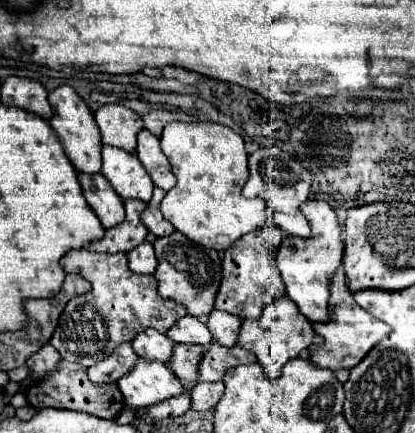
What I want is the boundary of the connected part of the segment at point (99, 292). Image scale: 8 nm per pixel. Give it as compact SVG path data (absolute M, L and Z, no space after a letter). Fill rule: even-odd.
M80 248L70 250L60 264L66 272L80 274L92 284L90 292L72 298L66 304L52 334L50 344L60 352L64 360L80 362L88 368L112 354L118 344L134 340L140 330L156 328L160 332L166 332L168 326L176 322L176 318L182 318L186 314L182 304L158 296L154 276L134 274L128 266L128 258L124 252L100 254Z

